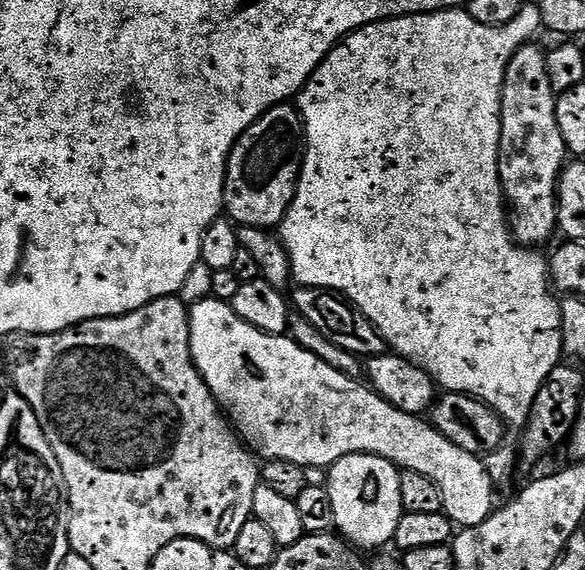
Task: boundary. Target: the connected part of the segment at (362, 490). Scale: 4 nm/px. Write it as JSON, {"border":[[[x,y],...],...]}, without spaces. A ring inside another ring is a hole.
{"border":[[[348,454],[328,467],[328,474],[336,533],[362,551],[390,545],[403,513],[399,496],[401,470],[374,454]]]}

